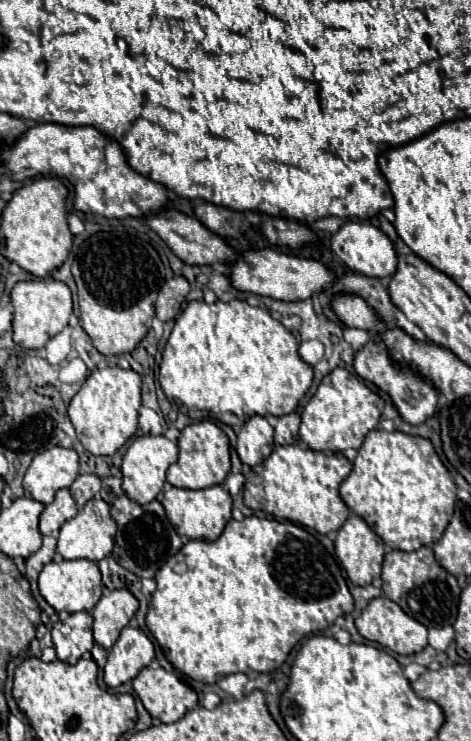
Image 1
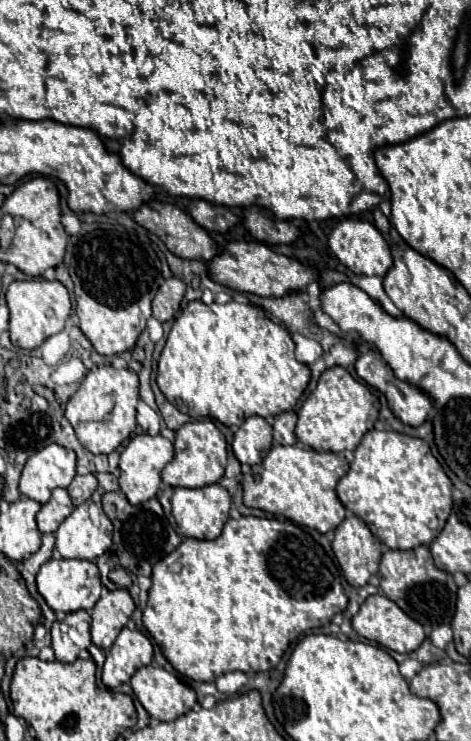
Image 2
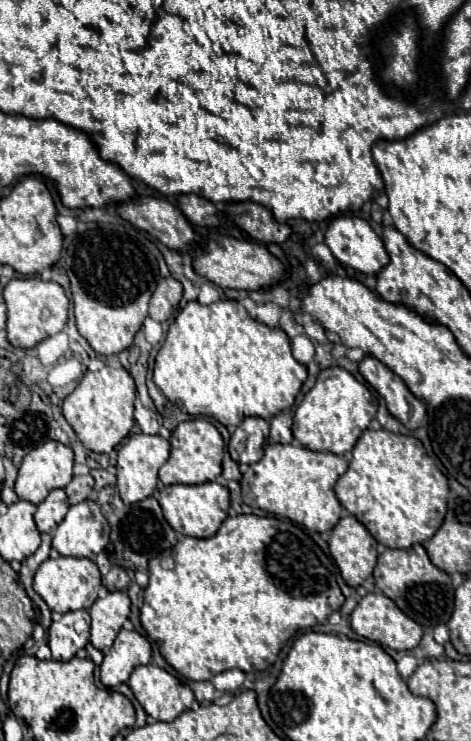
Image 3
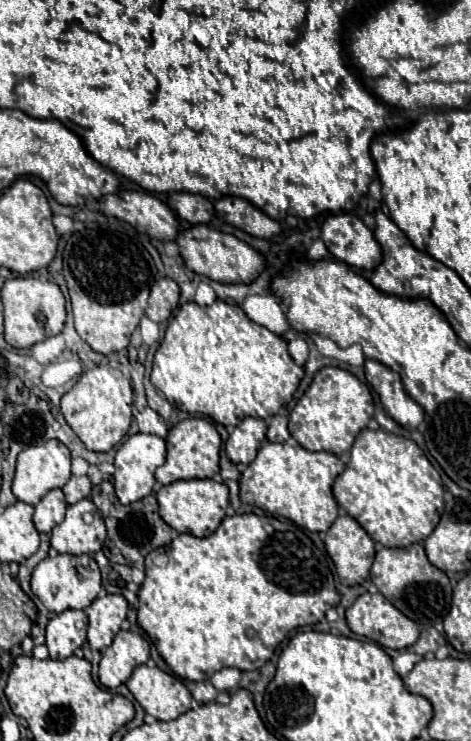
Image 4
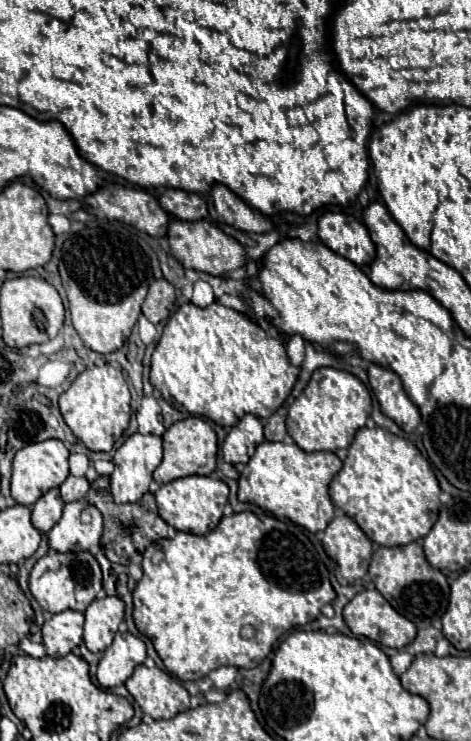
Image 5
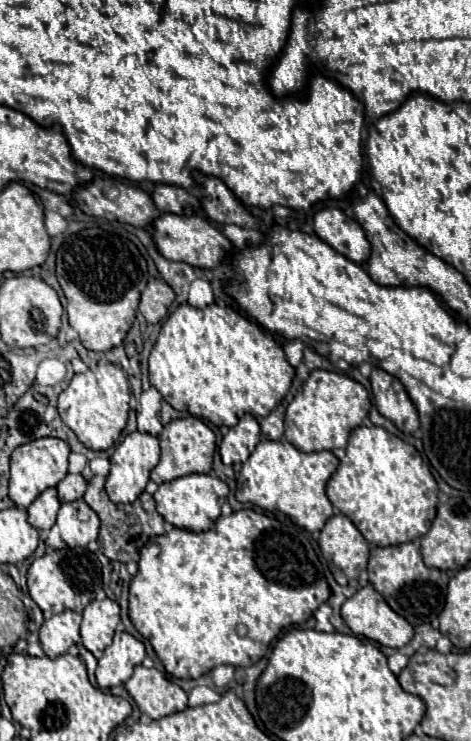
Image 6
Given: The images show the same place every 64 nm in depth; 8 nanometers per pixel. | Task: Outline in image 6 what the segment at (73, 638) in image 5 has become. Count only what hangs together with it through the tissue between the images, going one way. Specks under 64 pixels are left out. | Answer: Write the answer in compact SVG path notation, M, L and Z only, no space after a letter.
M72 610L54 614L50 620L44 620L40 626L40 646L48 658L64 654L72 644L80 642L80 622L82 616Z

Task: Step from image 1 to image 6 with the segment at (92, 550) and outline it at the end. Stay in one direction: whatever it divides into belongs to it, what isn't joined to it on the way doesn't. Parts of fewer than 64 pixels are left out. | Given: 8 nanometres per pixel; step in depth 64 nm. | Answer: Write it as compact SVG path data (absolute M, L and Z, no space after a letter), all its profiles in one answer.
M84 500L66 502L58 510L58 520L46 536L50 548L82 548L98 538L100 520Z

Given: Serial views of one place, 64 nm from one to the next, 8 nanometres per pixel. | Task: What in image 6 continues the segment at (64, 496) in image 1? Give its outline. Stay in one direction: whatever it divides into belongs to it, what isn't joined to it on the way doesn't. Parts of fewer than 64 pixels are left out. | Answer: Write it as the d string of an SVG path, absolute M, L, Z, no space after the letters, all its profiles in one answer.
M48 488L28 506L28 522L38 530L50 530L56 522L58 510L60 510L60 502L56 490Z

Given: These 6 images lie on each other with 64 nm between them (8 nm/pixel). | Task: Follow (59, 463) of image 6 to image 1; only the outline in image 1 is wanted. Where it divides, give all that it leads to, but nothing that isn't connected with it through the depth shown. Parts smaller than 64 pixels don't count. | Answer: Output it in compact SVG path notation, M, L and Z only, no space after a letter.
M52 446L34 456L24 474L24 490L34 500L50 504L56 490L70 488L78 476L78 454L62 446Z

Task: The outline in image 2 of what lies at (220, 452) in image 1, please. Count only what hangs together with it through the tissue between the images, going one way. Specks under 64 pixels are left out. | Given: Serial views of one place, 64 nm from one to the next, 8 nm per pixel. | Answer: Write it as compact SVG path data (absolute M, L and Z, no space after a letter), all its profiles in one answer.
M210 420L186 422L176 430L174 460L162 468L164 484L184 486L184 488L202 488L208 484L216 484L224 476L228 444L226 444L224 434L214 424L208 424L208 422Z

